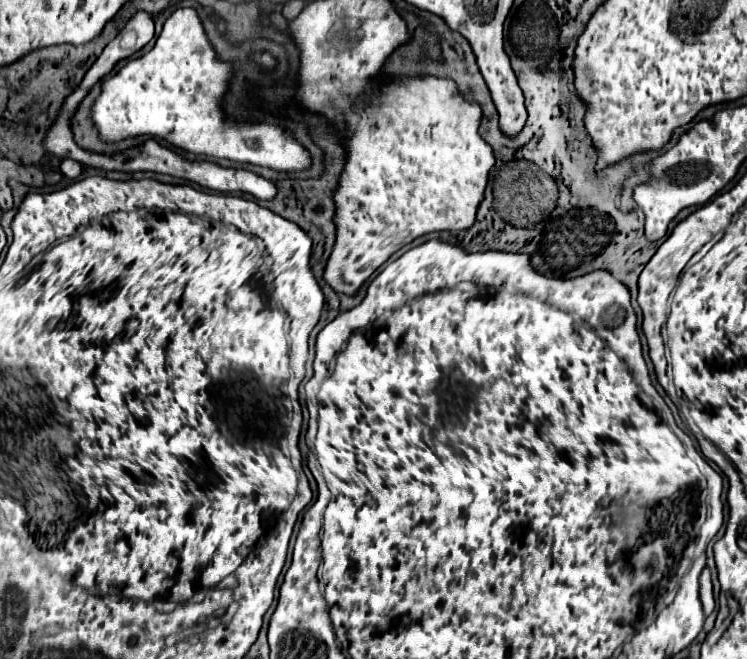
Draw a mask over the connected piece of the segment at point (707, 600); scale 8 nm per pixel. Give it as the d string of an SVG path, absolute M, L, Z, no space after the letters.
M705 568L705 570L701 572L701 602L703 602L703 608L705 608L705 616L709 616L709 614L713 612L713 608L715 608L709 568Z

